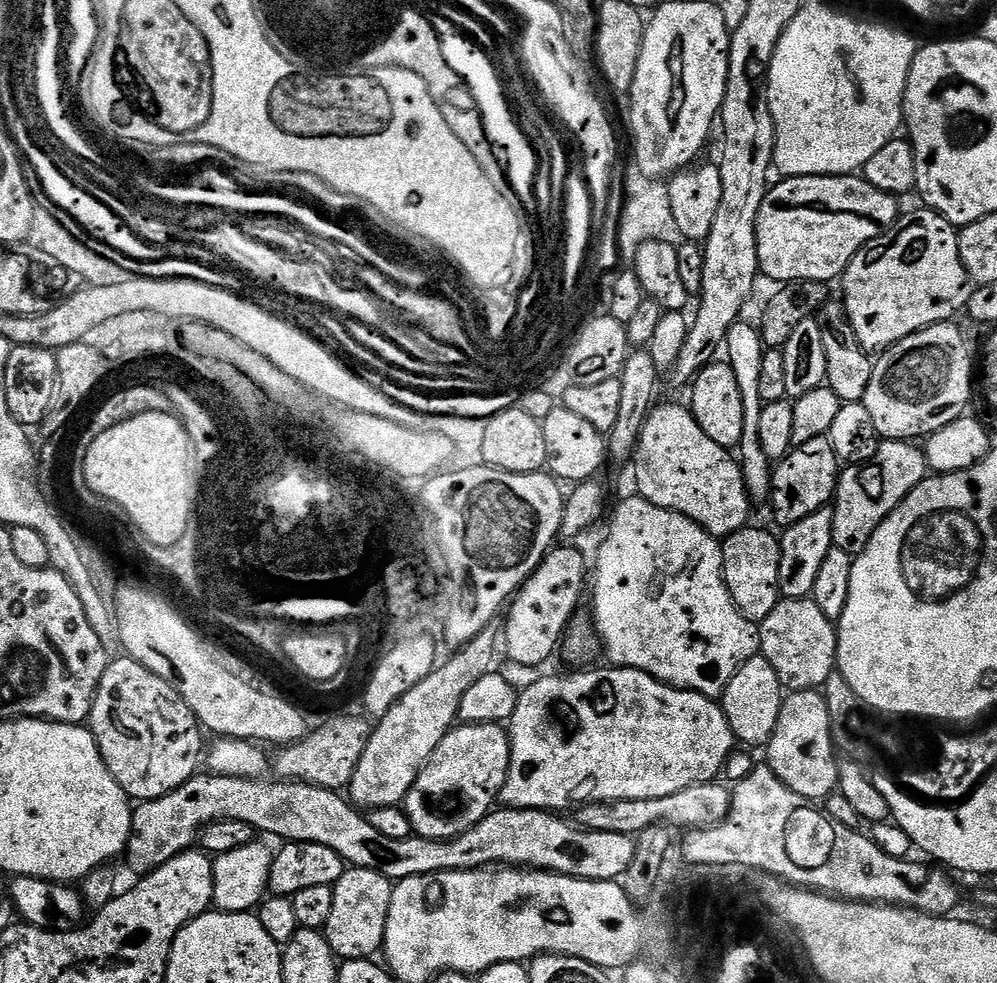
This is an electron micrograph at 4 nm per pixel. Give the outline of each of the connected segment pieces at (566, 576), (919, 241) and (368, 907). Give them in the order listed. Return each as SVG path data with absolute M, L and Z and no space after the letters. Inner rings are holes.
M556 546L549 551L520 591L511 597L507 609L508 621L502 627L506 638L507 659L524 668L536 668L544 664L552 655L557 655L561 647L564 631L572 617L581 607L580 599L585 599L586 585L590 580L590 564L576 546ZM512 608L512 609L511 609Z
M919 206L913 212L905 211L878 238L866 242L854 254L842 277L844 284L843 315L847 316L858 342L869 354L879 354L902 338L910 338L918 330L931 324L951 321L965 311L974 287L968 278L966 266L962 266L960 233L955 224L942 218L927 206Z
M349 867L342 878L338 878L332 890L334 906L330 910L326 935L333 953L341 961L366 960L375 957L375 952L377 955L383 949L393 887L393 881L365 868Z

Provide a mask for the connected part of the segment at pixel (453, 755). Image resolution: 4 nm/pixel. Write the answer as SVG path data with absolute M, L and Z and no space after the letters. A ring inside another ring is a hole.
M461 723L453 727L404 799L404 815L413 833L427 840L453 840L482 822L493 811L506 782L511 753L508 733L499 724Z

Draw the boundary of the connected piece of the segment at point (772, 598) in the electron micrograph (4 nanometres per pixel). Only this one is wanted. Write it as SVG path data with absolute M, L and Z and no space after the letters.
M745 526L734 534L723 537L722 562L724 563L724 581L730 590L734 606L753 622L759 622L778 606L782 599L778 586L780 569L780 541L777 533L767 532L764 528Z

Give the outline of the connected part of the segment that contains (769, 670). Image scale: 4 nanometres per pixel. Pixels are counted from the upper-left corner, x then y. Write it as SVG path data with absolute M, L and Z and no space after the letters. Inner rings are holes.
M758 654L746 661L736 671L734 678L730 678L722 697L726 722L730 722L733 737L752 750L767 746L778 726L778 714L782 710L785 695L786 689L780 685L778 674L774 674L774 666L770 666L764 656Z

